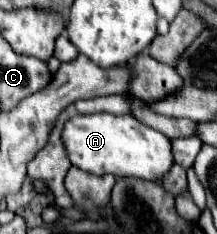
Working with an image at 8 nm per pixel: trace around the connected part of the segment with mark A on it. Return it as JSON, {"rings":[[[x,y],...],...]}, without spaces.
{"rings":[[[76,115],[64,125],[62,143],[70,163],[92,175],[112,173],[114,177],[140,177],[160,181],[168,173],[168,167],[174,163],[168,137],[152,127],[144,127],[132,115]]]}

